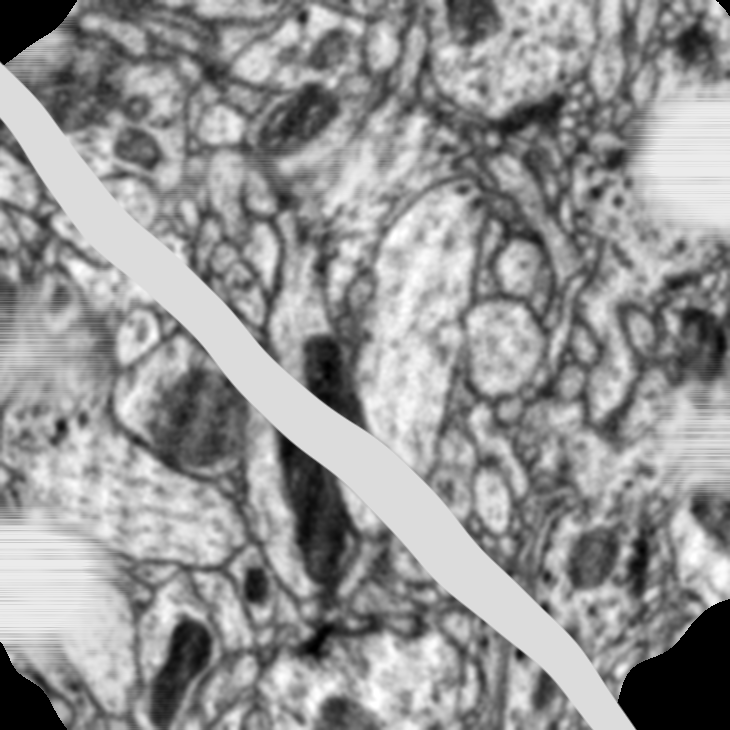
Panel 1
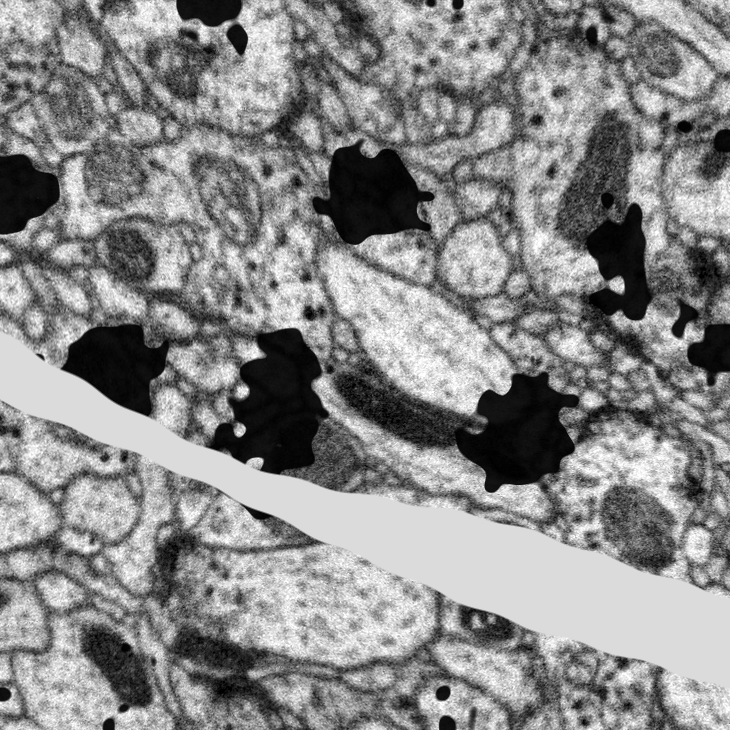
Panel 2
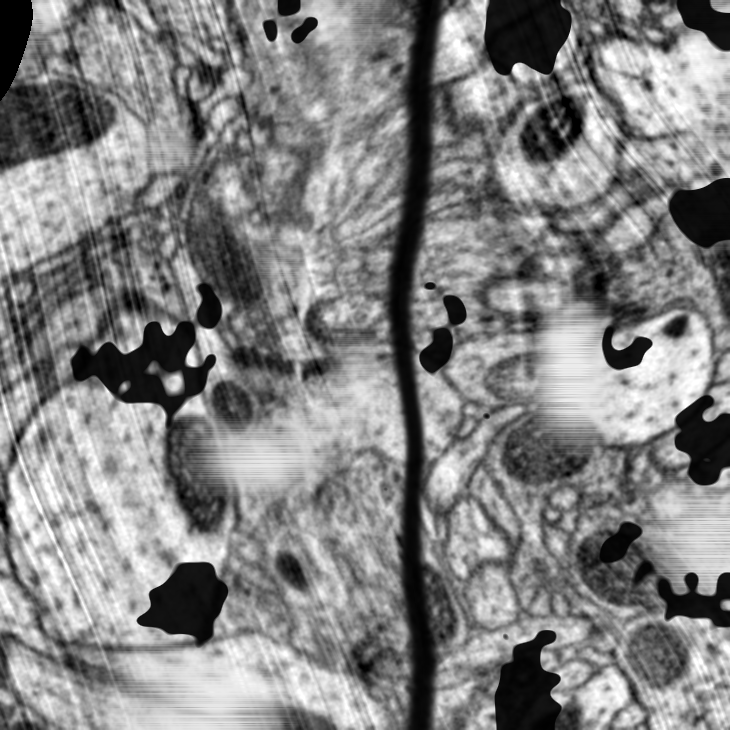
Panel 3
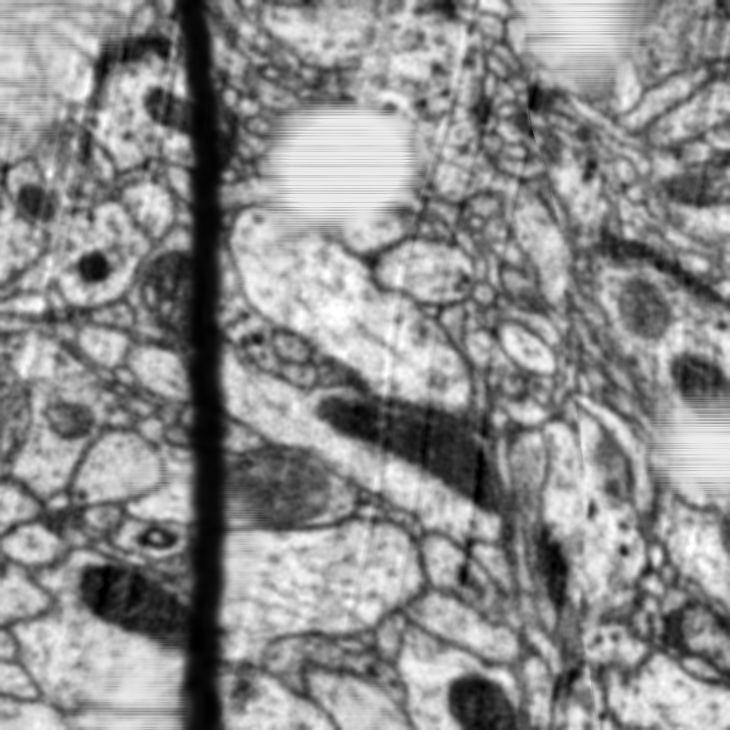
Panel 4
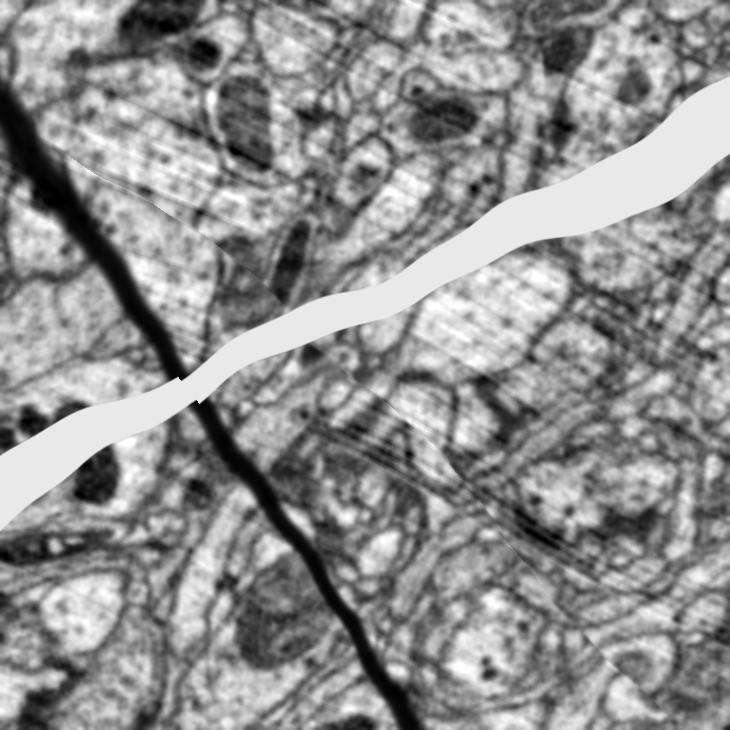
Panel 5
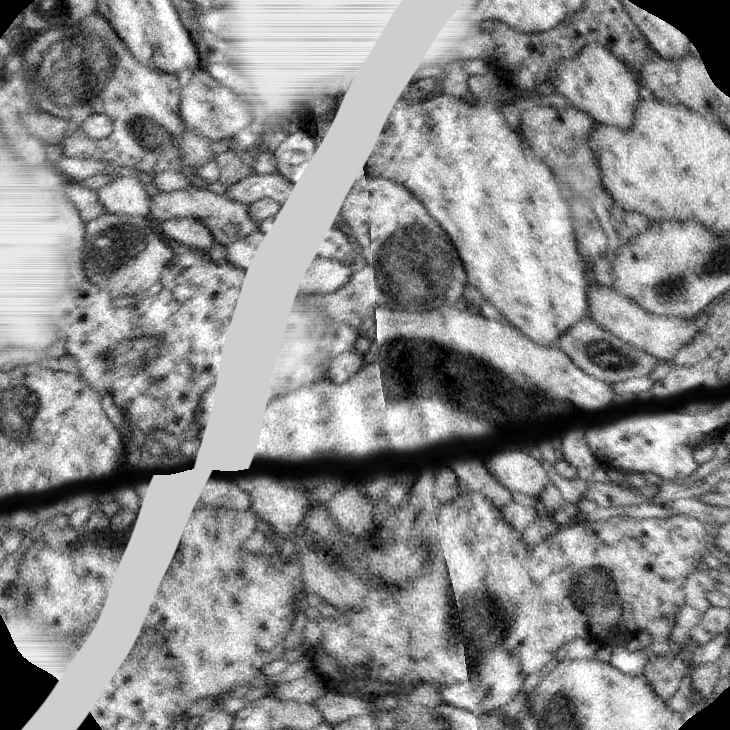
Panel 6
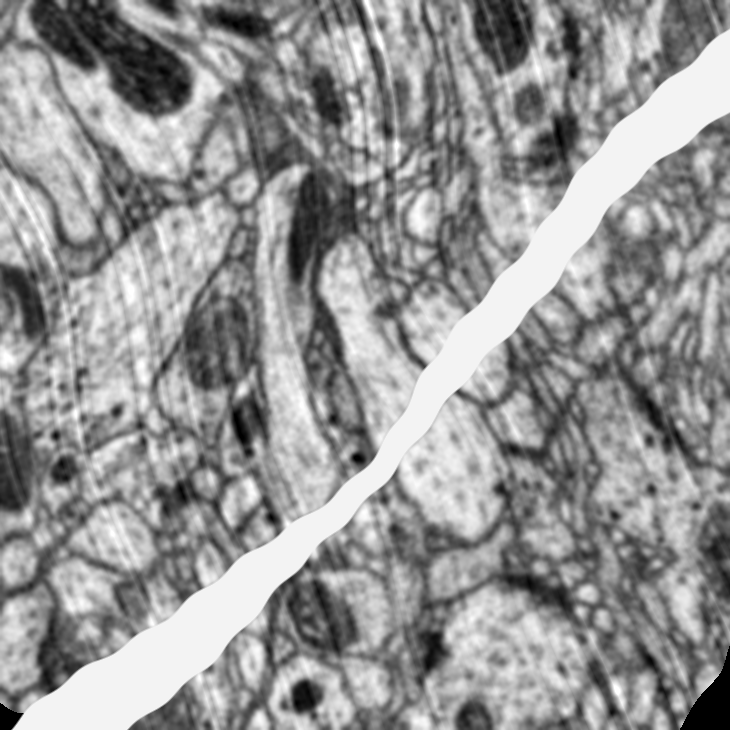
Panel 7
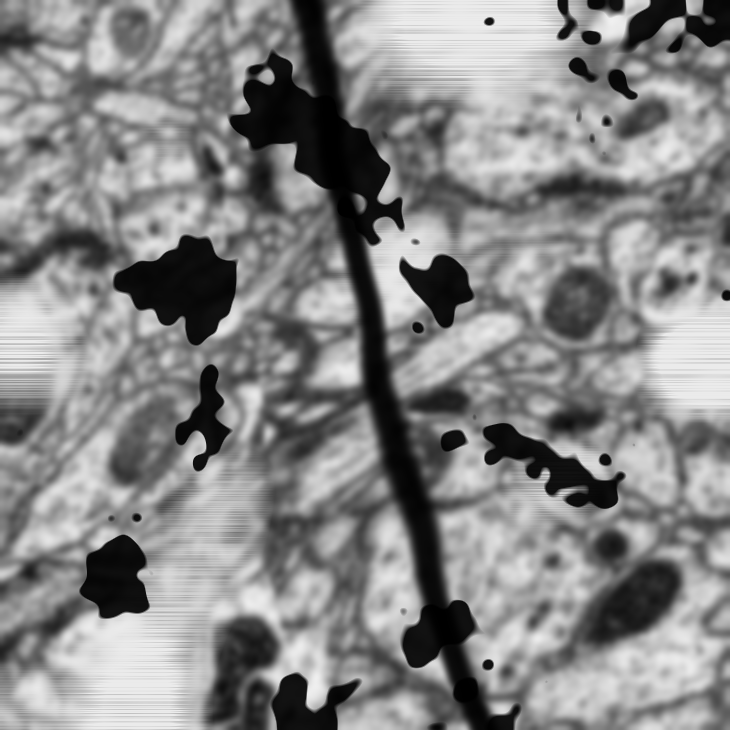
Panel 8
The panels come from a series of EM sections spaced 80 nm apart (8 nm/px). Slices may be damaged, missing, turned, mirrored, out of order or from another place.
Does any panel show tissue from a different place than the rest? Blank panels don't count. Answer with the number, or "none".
3

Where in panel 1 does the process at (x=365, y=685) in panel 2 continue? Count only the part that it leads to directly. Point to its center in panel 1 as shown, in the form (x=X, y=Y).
(x=151, y=574)

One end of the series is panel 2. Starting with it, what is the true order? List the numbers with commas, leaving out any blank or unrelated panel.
2, 6, 1, 4, 7, 8, 5

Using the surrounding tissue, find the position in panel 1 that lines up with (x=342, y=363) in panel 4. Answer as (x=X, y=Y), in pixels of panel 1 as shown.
(x=363, y=335)

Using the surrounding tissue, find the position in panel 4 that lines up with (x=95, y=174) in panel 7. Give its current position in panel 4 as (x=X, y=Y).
(x=368, y=687)

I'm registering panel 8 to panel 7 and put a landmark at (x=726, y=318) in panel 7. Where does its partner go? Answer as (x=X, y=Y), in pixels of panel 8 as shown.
(x=151, y=62)

